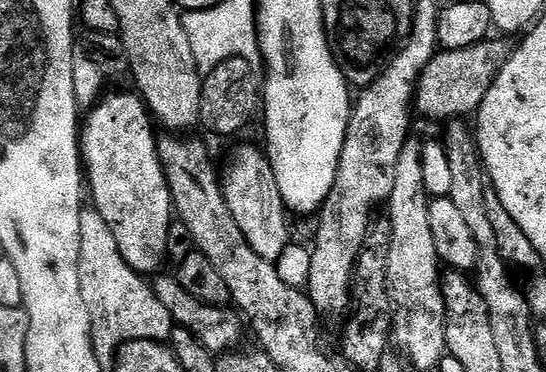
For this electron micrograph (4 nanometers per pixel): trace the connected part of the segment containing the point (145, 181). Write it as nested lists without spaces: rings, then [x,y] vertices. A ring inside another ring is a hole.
[[[114,93],[103,96],[93,109],[85,114],[80,125],[80,152],[84,166],[84,177],[88,182],[88,197],[92,207],[108,223],[108,231],[112,231],[112,239],[116,239],[116,247],[136,272],[151,275],[168,261],[166,248],[170,238],[172,224],[172,206],[170,188],[160,163],[158,154],[158,137],[154,133],[154,125],[150,122],[150,113],[146,105],[134,93]]]

